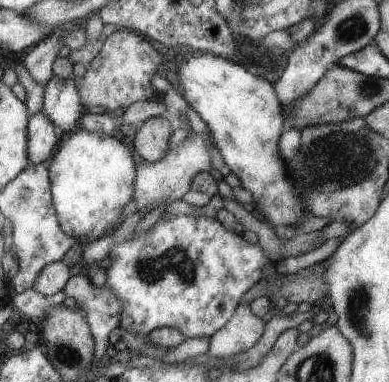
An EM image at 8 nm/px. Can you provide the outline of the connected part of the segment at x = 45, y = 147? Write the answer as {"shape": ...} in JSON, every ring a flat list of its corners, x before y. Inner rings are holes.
{"shape":[[40,112,30,117,28,148,31,164,48,163,60,141,55,124,46,114]]}

